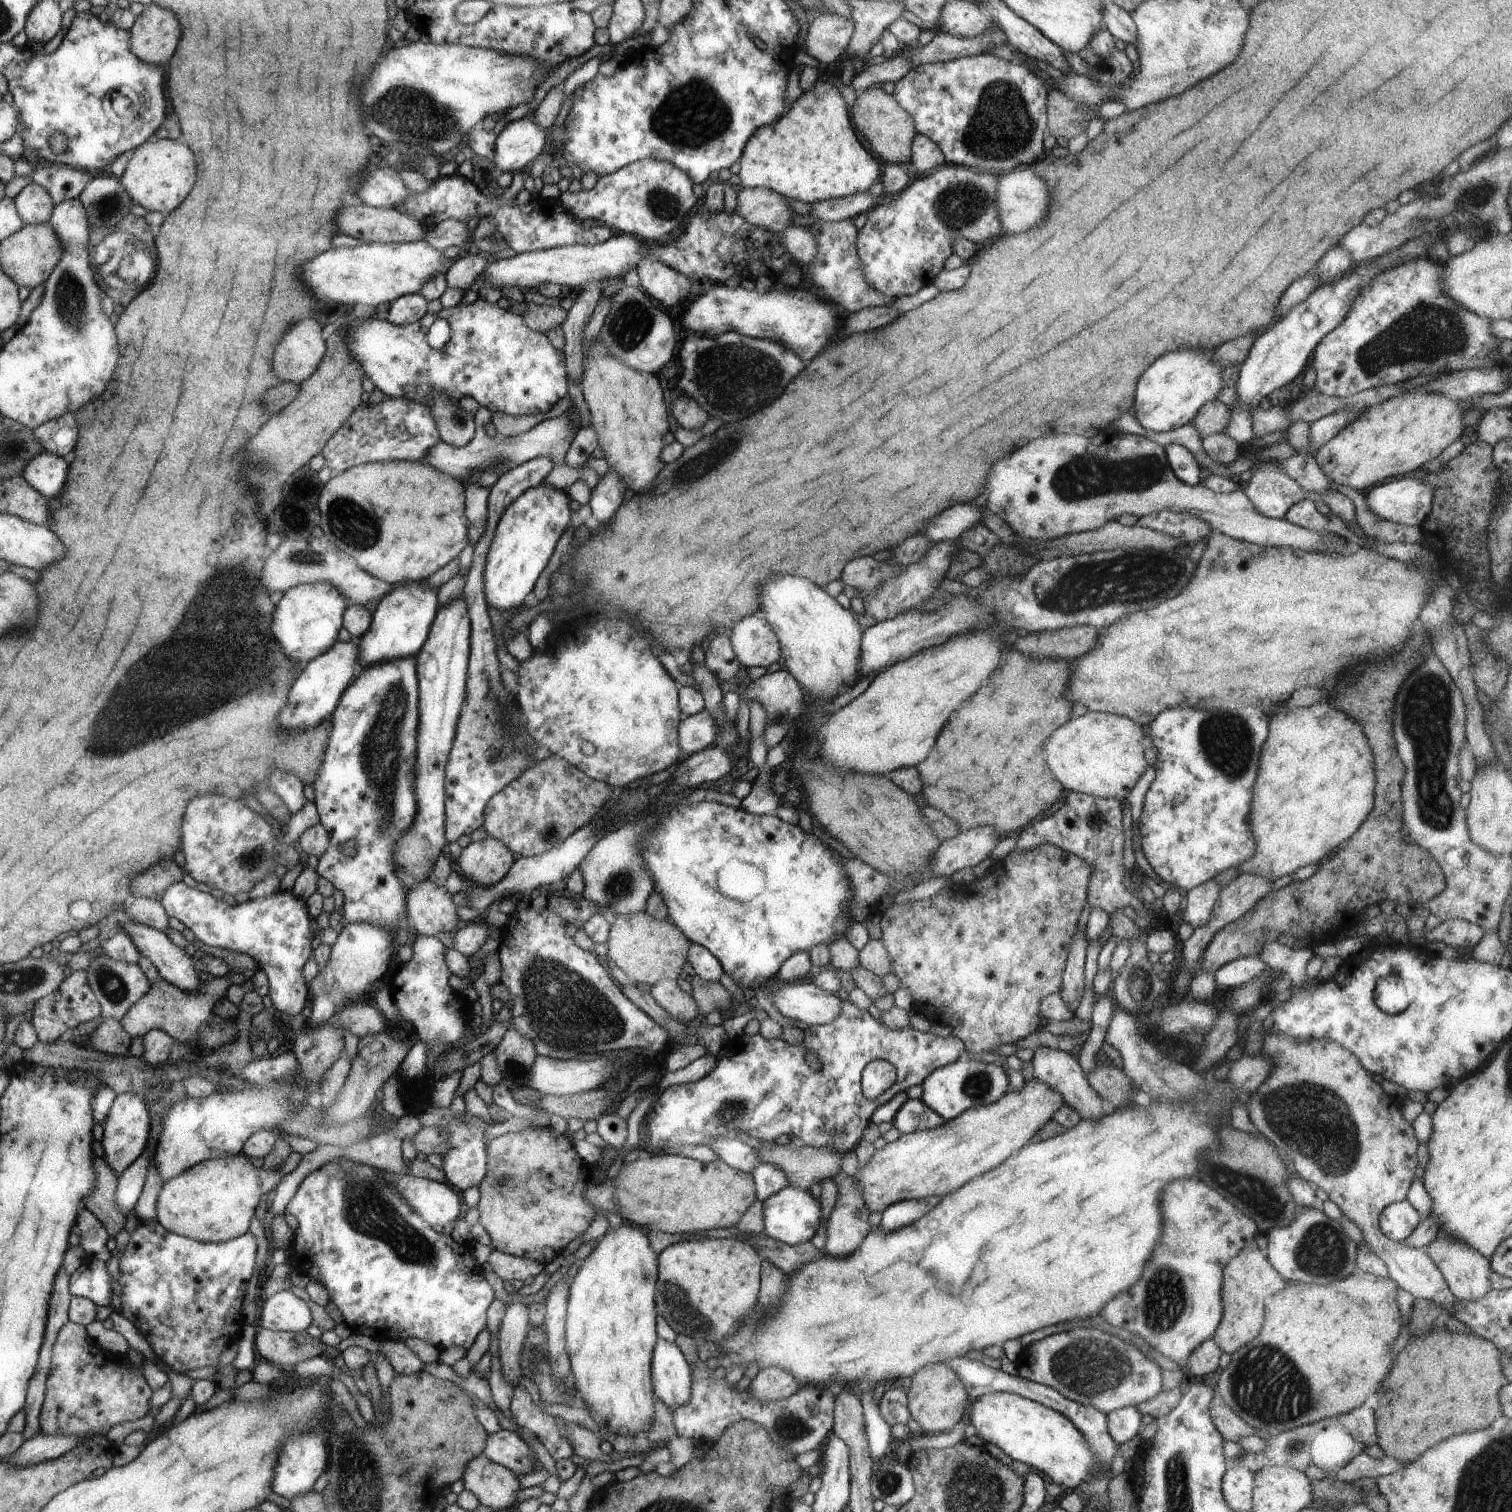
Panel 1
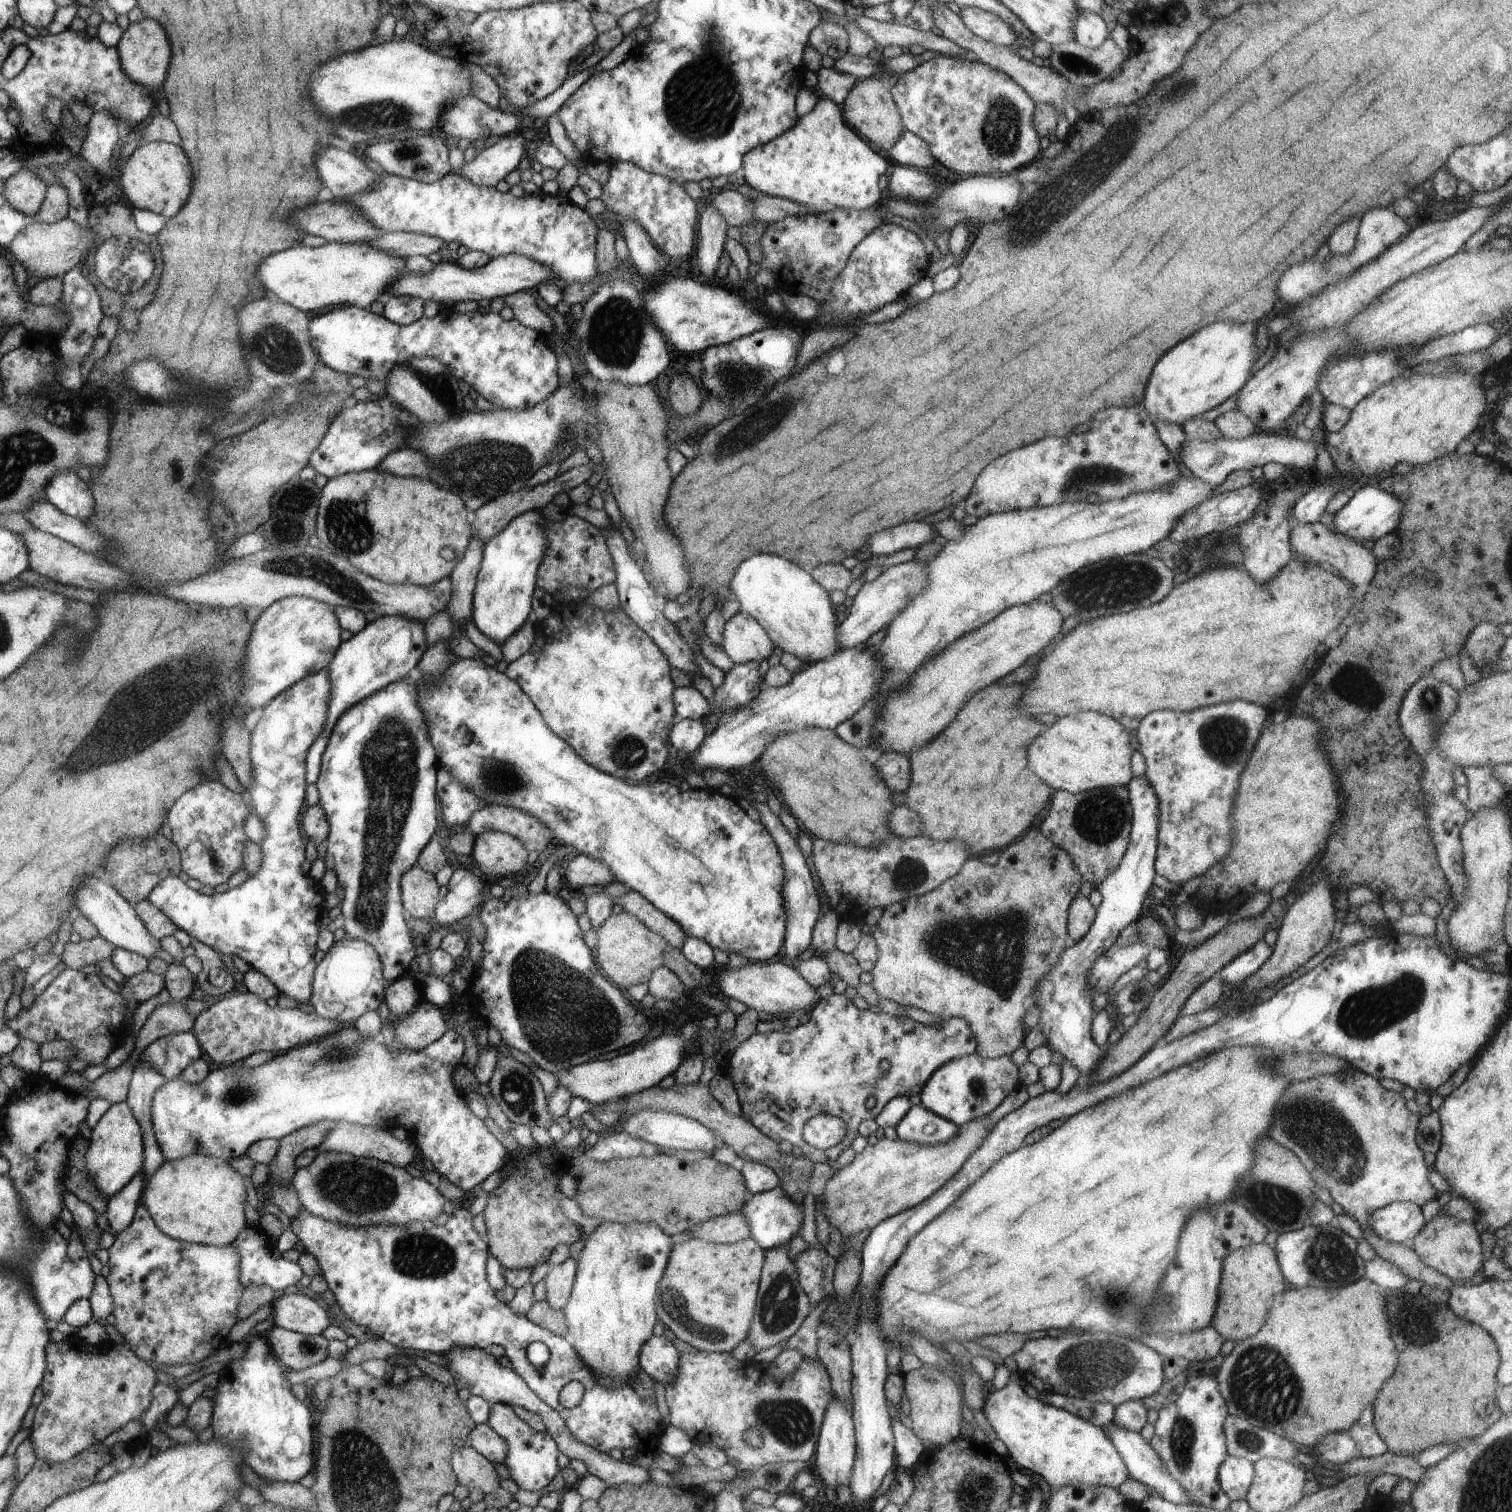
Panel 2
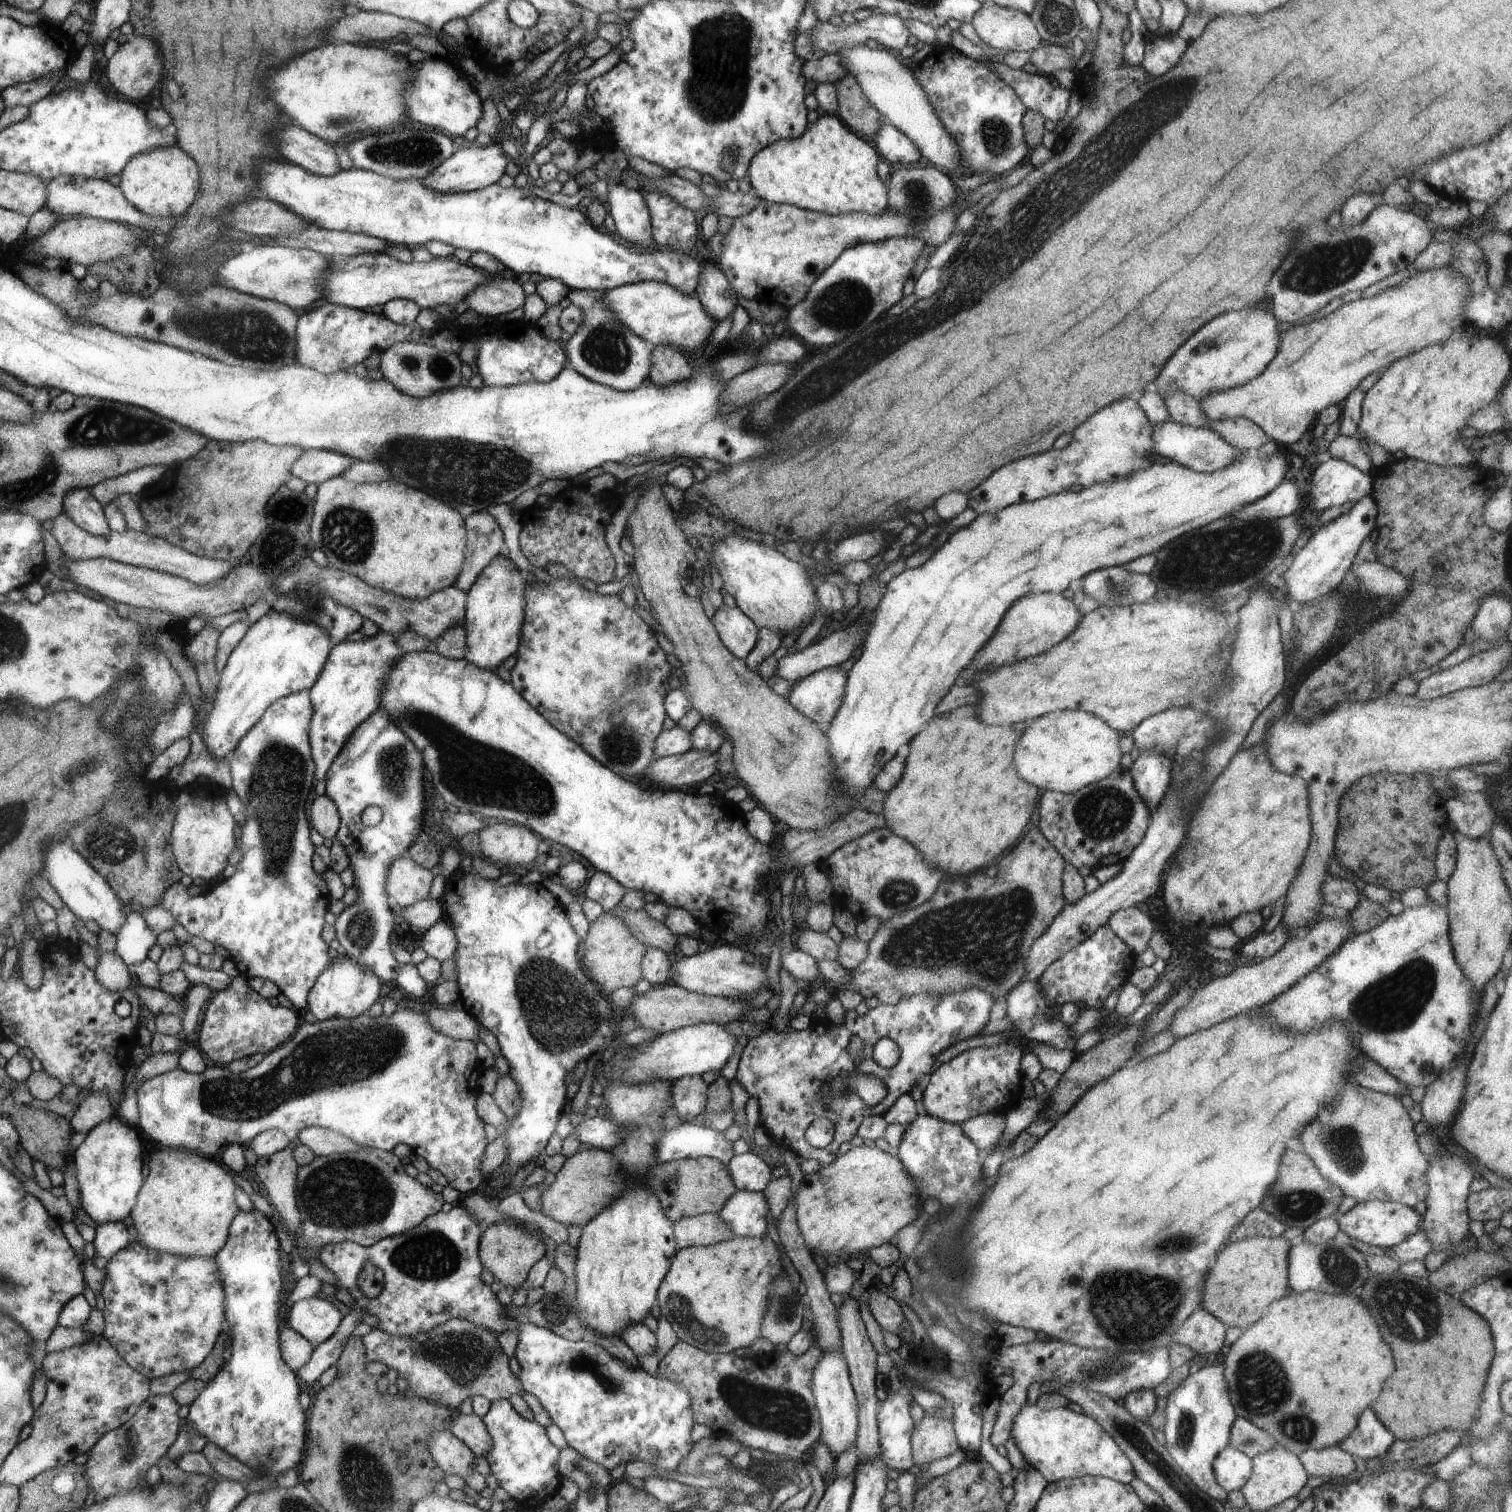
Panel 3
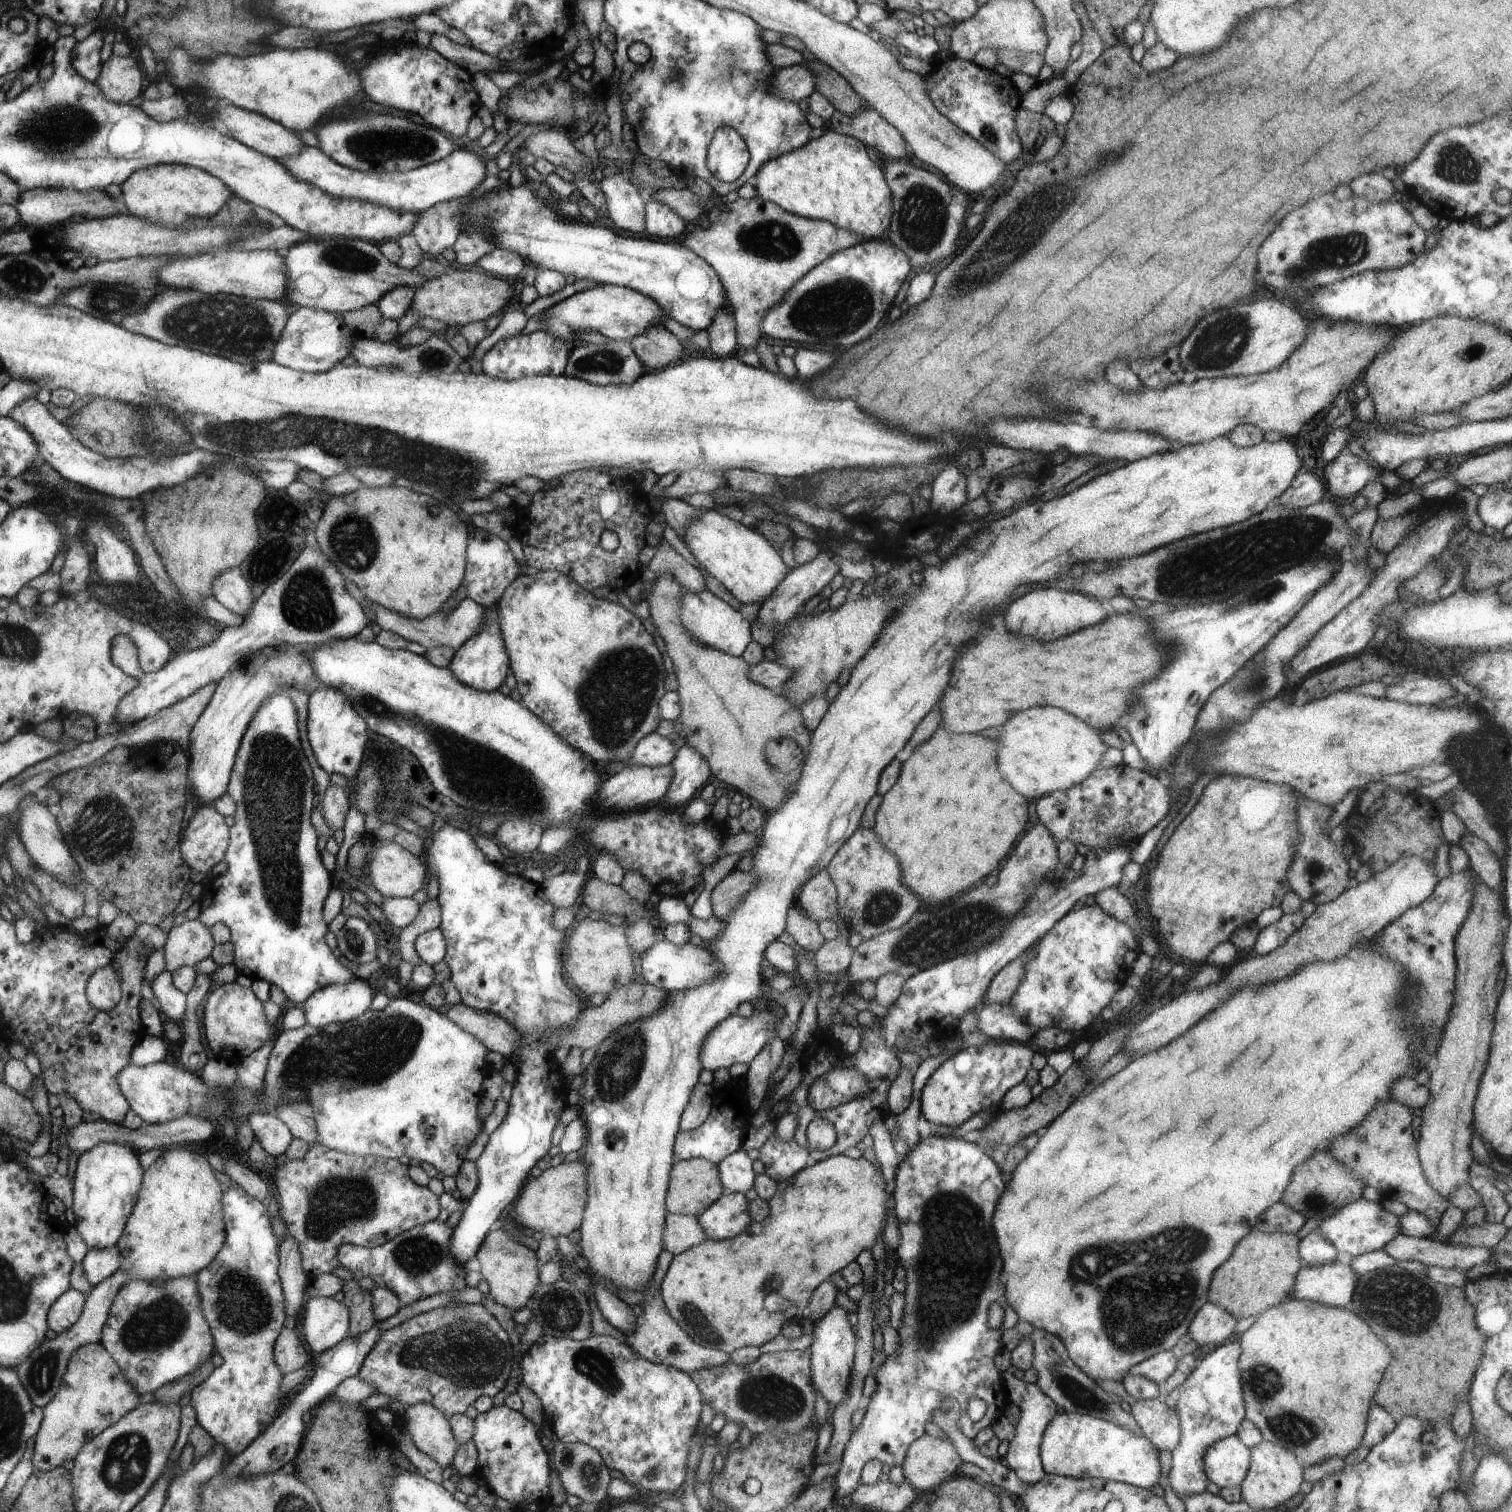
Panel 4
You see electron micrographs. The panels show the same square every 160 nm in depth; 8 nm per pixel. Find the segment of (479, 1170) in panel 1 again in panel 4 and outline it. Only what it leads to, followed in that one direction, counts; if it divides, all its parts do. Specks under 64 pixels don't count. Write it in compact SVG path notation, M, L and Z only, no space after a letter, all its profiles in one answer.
M406 998L396 999L390 1001L388 1006L380 1011L367 1010L366 1013L361 1014L354 1021L345 1023L332 1023L331 1025L324 1025L323 1027L315 1027L310 1023L306 1023L303 1027L297 1029L288 1029L281 1031L276 1038L274 1038L274 1046L271 1052L271 1058L268 1061L266 1074L264 1077L263 1087L256 1093L249 1091L247 1086L240 1084L238 1081L234 1082L232 1086L225 1087L217 1086L212 1088L209 1084L204 1082L204 1079L192 1071L187 1071L183 1067L172 1066L168 1062L160 1061L159 1063L150 1063L146 1066L137 1067L134 1064L125 1066L119 1072L119 1089L127 1097L130 1103L131 1111L134 1111L144 1123L164 1124L168 1121L179 1119L184 1115L193 1115L204 1120L209 1120L213 1125L223 1125L228 1119L232 1119L238 1126L242 1122L246 1122L251 1114L270 1113L277 1111L282 1105L288 1103L306 1103L313 1108L313 1115L315 1116L315 1123L317 1124L317 1142L320 1145L328 1148L339 1150L343 1153L350 1153L360 1156L375 1156L382 1158L397 1159L401 1156L408 1156L412 1163L428 1162L432 1164L438 1172L442 1172L444 1176L456 1176L462 1162L466 1160L466 1154L472 1146L472 1142L476 1140L476 1136L480 1134L483 1129L483 1124L478 1118L478 1104L482 1100L482 1068L486 1066L486 1052L488 1049L475 1036L469 1032L462 1030L460 1026L454 1024L444 1016L443 1010L436 1010L432 1007L421 1005Z

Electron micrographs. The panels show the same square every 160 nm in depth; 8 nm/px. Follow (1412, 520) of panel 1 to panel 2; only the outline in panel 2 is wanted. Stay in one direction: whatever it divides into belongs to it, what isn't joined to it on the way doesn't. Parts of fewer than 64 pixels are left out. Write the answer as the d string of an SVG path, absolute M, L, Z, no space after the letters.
M1365 483L1352 494L1348 504L1334 515L1337 535L1346 535L1352 540L1379 539L1381 536L1397 530L1401 521L1403 504L1398 497L1381 489L1376 483Z

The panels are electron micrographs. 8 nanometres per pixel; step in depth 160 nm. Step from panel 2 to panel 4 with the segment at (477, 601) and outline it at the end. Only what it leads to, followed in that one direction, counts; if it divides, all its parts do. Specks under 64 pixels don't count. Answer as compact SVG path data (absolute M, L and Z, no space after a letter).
M496 605L487 609L487 625L479 630L474 637L470 637L463 645L455 650L455 656L448 668L462 682L479 691L495 691L505 689L505 679L510 667L510 655L504 642L503 631L500 630Z

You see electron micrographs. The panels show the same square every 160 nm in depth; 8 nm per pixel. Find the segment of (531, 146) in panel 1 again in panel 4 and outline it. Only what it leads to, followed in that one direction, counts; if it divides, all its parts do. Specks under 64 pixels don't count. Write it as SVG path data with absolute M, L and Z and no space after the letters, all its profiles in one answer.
M306 145L297 155L284 157L280 162L293 175L303 181L319 186L324 192L342 197L360 199L399 211L423 213L443 202L450 202L468 196L486 178L486 160L474 151L459 149L442 160L422 165L404 172L352 170L352 167L337 163L323 151Z

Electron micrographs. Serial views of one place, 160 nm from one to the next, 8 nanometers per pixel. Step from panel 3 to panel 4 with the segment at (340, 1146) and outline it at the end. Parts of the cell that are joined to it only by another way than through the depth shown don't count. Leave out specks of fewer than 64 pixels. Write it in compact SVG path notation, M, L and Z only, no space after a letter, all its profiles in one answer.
M288 1103L277 1111L271 1111L290 1129L294 1139L303 1140L310 1147L318 1144L317 1124L313 1115L313 1108L306 1103Z

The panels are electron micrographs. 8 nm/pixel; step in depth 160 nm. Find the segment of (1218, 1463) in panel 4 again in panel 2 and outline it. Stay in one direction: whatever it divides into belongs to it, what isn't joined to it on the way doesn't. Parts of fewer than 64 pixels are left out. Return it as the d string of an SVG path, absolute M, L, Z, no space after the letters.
M1229 1455L1220 1465L1218 1480L1232 1503L1245 1503L1254 1475L1255 1468L1249 1460Z

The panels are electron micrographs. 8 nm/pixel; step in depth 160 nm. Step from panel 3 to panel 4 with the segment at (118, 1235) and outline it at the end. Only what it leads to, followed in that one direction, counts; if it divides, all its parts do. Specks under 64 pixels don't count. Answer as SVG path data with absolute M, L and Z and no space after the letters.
M117 1244L108 1248L89 1248L82 1260L82 1266L84 1266L84 1272L86 1272L84 1276L86 1276L92 1288L113 1272L116 1272L122 1259L123 1256Z

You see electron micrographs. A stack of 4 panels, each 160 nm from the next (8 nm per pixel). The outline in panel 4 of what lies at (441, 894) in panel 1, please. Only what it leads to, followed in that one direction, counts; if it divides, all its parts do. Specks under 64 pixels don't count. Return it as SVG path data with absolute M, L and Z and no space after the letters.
M394 841L369 854L366 868L374 888L384 897L414 896L426 882L424 862Z

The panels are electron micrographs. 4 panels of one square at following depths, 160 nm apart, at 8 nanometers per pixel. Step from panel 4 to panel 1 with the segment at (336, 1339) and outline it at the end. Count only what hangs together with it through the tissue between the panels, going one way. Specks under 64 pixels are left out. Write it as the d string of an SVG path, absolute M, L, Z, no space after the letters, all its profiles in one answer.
M280 1291L261 1300L256 1325L271 1331L297 1333L313 1324L310 1307L292 1291Z

